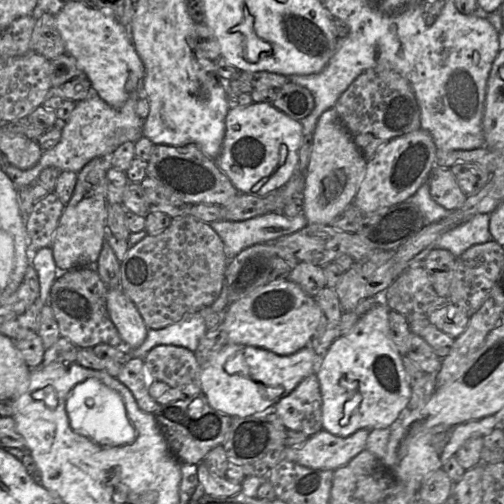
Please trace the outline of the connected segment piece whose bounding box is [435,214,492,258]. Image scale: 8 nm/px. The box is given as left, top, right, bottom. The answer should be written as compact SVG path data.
M476 214L466 222L442 234L435 248L448 250L457 258L471 246L483 244L492 239L489 221L490 214Z

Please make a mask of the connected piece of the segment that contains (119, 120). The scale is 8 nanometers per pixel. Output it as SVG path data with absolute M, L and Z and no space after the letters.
M92 87L87 97L77 102L70 118L63 122L60 141L52 148L44 151L39 162L30 169L19 169L12 164L6 168L5 173L18 187L32 186L38 181L41 171L49 166L57 167L61 171L78 173L92 159L113 152L124 142L136 142L141 137L145 119L140 118L135 111L139 97L130 97L125 104L115 109L100 98Z

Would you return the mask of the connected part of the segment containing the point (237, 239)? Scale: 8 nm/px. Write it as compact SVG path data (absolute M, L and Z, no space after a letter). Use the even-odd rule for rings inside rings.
M270 212L242 221L213 221L209 225L221 238L225 256L231 261L243 249L290 235L306 227L308 222L303 213L286 217L281 212Z

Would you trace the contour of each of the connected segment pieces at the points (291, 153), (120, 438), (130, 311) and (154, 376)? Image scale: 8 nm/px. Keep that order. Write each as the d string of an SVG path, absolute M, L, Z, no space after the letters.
M253 102L246 107L230 108L225 118L225 135L216 164L241 193L265 196L285 185L297 172L298 150L303 138L300 121L275 108L272 103Z
M96 382L95 386L87 387L82 396L85 397L85 404L80 406L79 416L69 419L73 430L101 445L118 446L133 441L134 428L127 417L122 400L114 391Z
M109 288L106 304L125 347L135 349L141 346L147 336L148 327L122 288Z
M158 345L144 357L151 381L160 381L169 389L156 402L162 405L202 395L201 366L195 352L174 345Z

